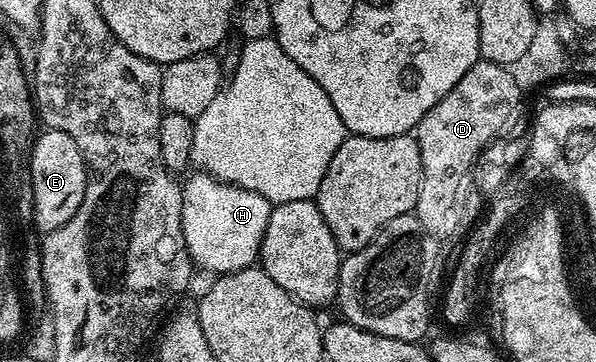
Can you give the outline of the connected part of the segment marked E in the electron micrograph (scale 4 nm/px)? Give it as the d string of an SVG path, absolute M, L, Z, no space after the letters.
M44 129L34 139L31 148L30 170L33 180L33 200L31 213L33 226L39 232L61 228L81 208L81 200L87 187L87 166L83 163L77 144L73 144L73 136L65 136L65 132Z

